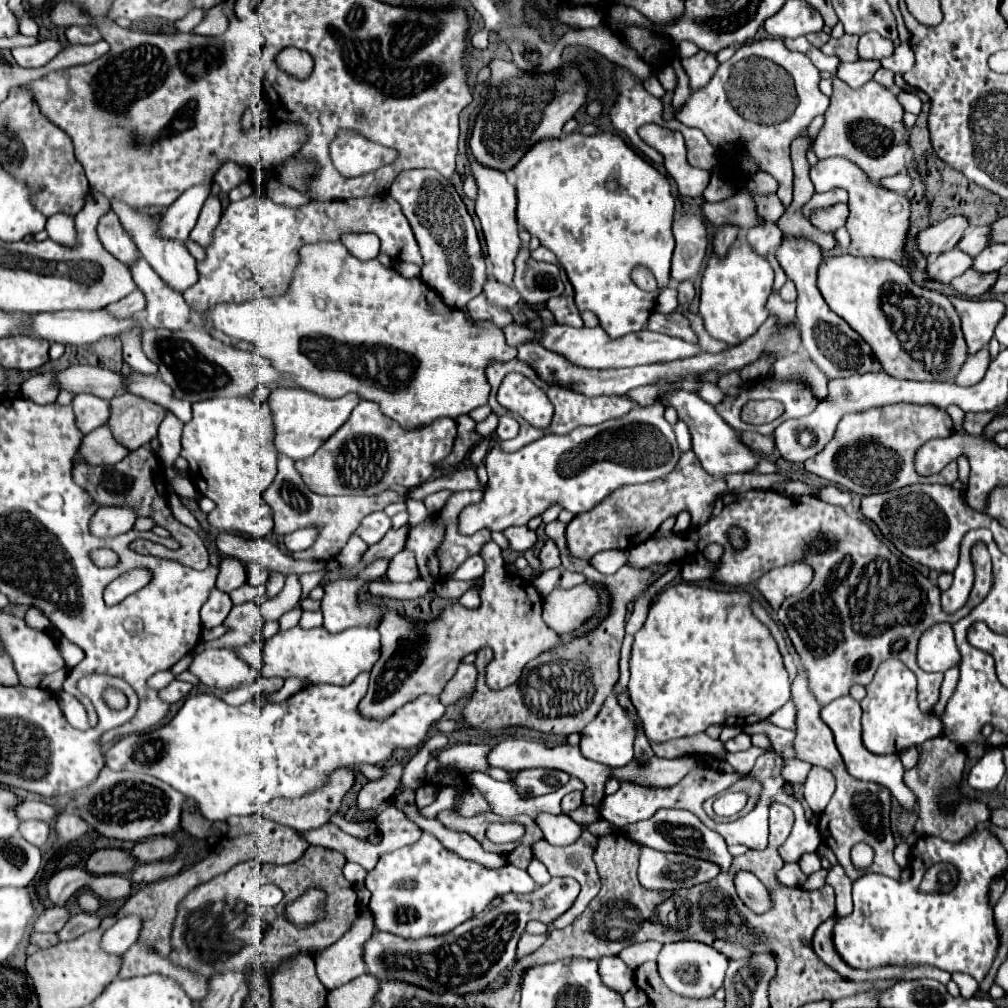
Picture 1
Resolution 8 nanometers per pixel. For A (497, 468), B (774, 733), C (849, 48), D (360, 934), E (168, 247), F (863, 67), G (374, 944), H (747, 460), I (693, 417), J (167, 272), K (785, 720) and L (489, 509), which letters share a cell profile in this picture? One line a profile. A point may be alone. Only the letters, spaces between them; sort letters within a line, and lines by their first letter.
A L
B
C
D
E J
F
G
H I
K

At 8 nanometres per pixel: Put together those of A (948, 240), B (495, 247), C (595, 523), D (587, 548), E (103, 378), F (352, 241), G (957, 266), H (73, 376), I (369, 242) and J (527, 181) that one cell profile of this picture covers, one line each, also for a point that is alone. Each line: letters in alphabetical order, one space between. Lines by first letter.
A
B
C D
E H
F I
G
J

